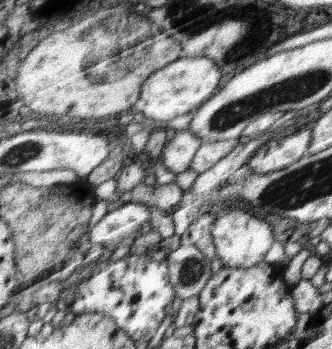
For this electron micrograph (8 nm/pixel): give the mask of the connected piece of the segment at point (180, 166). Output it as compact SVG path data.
M187 130L171 133L170 139L163 150L163 165L176 176L190 169L203 141Z

